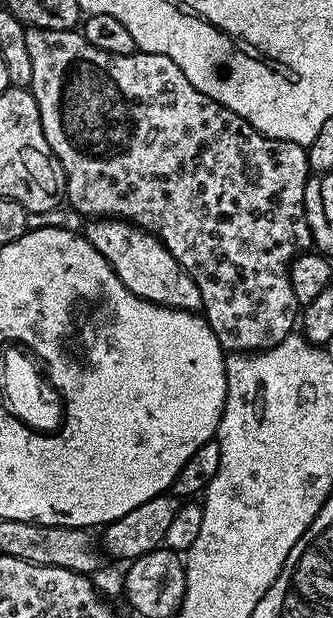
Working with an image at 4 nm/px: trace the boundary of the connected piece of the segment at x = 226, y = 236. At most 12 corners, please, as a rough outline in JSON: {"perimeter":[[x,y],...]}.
{"perimeter":[[28,28],[67,203],[149,231],[226,353],[299,319],[306,148],[159,53]]}

